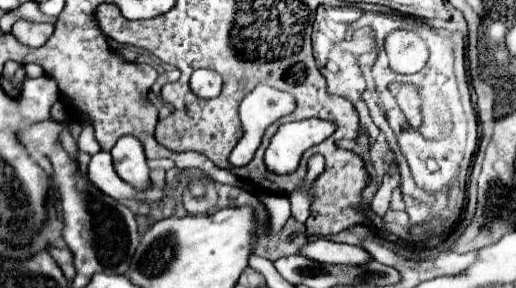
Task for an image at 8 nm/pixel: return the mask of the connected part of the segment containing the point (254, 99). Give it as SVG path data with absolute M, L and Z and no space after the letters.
M257 85L251 93L245 95L239 107L239 117L245 133L235 145L235 151L255 153L261 145L261 137L267 125L283 115L289 115L293 109L295 99L289 93L273 89L269 85Z

